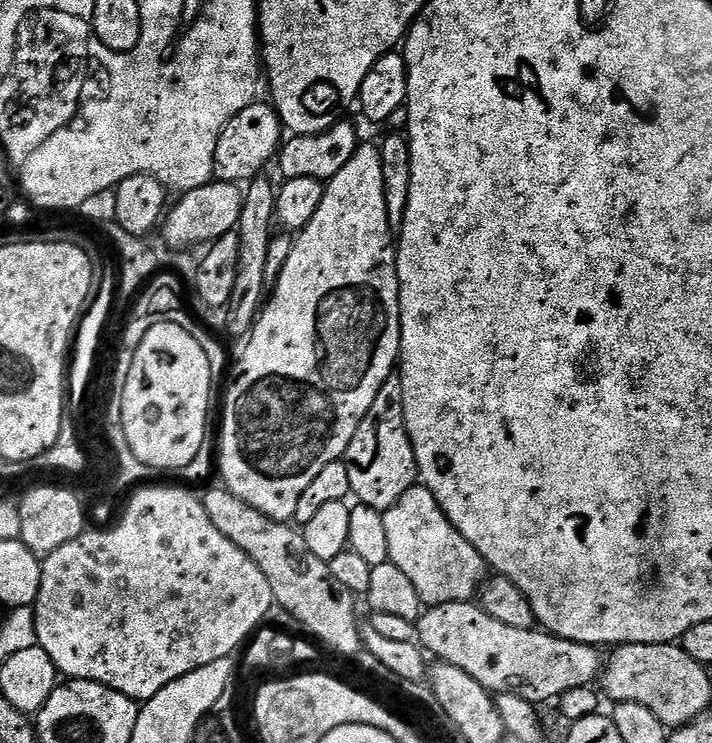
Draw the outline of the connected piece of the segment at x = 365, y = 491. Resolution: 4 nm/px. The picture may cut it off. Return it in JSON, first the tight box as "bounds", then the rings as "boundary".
{"bounds":[344,372,419,513],"boundary":[[[395,372],[383,383],[344,455],[353,497],[382,513],[396,505],[406,490],[417,485],[419,479],[417,458],[405,426],[404,404],[402,380]]]}

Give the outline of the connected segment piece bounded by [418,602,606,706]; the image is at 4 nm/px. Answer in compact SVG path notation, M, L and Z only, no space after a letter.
M472 602L429 607L418 621L418 640L431 655L432 652L436 655L437 661L458 666L458 670L466 670L470 678L474 678L489 692L518 694L518 698L526 698L537 706L543 706L547 700L555 701L568 690L578 690L578 686L595 685L601 679L606 663L605 657L600 657L600 652L596 649L599 647L595 643L564 640L561 636L554 636L543 630L514 630L514 626L502 626L502 622L494 622L490 614L486 614Z

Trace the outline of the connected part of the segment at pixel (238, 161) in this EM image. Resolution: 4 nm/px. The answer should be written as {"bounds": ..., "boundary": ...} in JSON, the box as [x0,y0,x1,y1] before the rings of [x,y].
{"bounds":[212,102,286,185],"boundary":[[[257,102],[246,106],[242,114],[234,114],[230,122],[222,130],[218,138],[218,146],[214,150],[214,166],[212,167],[215,179],[226,184],[243,185],[252,181],[265,171],[268,163],[277,159],[285,139],[286,129],[280,123],[280,116],[271,103]]]}

